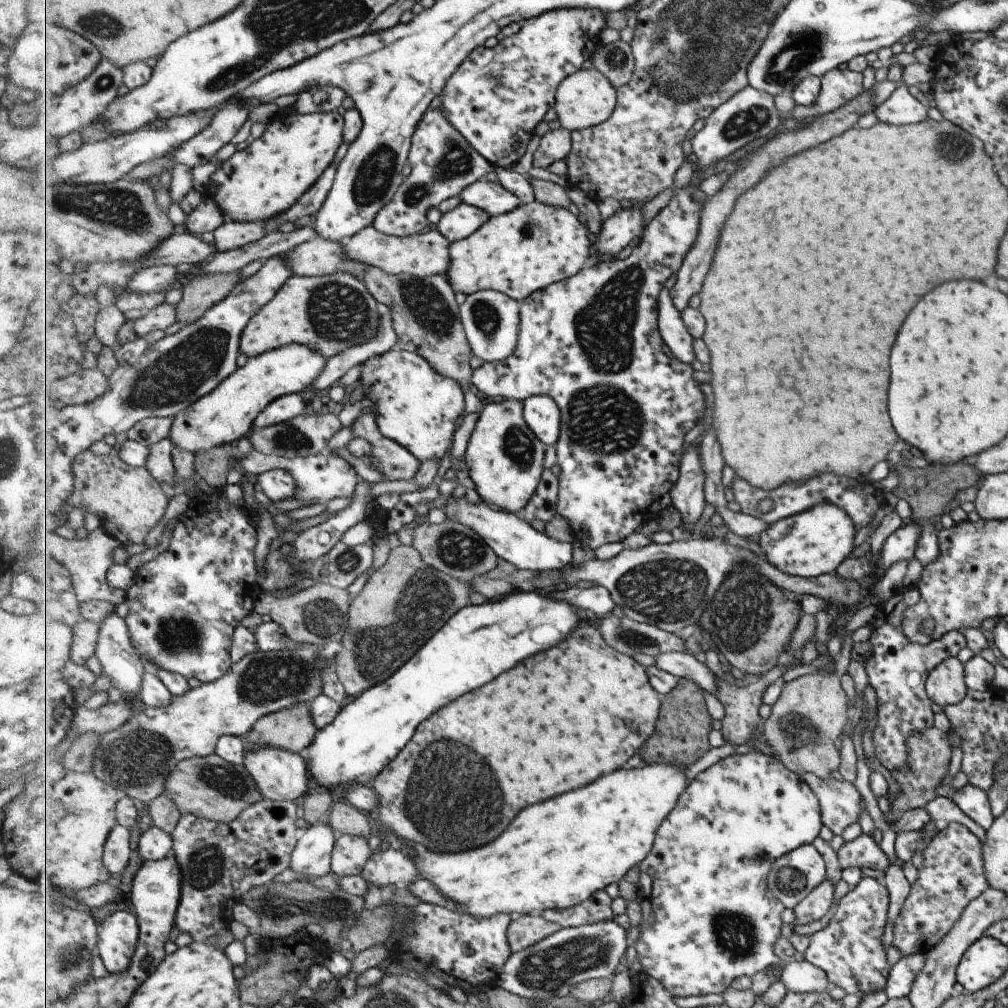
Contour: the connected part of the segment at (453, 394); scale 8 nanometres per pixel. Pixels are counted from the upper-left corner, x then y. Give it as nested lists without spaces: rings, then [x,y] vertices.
[[[395,348],[381,356],[371,357],[361,366],[360,381],[357,384],[363,384],[368,389],[361,401],[353,404],[344,402],[344,407],[338,414],[344,426],[352,427],[363,413],[376,408],[378,425],[383,436],[408,448],[422,464],[426,460],[443,458],[445,452],[453,446],[453,434],[459,426],[461,416],[465,414],[465,394],[461,390],[461,384],[449,377],[444,377],[426,358],[417,353]]]

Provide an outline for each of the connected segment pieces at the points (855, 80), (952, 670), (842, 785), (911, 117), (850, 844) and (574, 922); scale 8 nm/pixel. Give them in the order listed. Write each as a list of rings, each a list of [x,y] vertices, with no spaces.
[[[834,68],[820,76],[821,92],[817,93],[815,102],[808,107],[796,105],[789,118],[799,119],[807,116],[817,117],[843,106],[848,100],[863,92],[861,88],[861,73],[850,71],[848,68]]]
[[[955,656],[942,660],[926,676],[924,691],[935,709],[958,703],[966,693],[964,666]]]
[[[803,773],[803,780],[814,791],[822,807],[822,821],[832,834],[840,835],[851,822],[858,822],[862,807],[862,795],[848,781],[819,778],[813,773]]]
[[[905,85],[896,88],[872,112],[879,123],[888,125],[913,125],[927,118],[927,108],[909,94]]]
[[[863,833],[852,841],[844,842],[837,850],[836,857],[841,868],[871,868],[885,872],[890,865],[886,852],[870,836]]]
[[[600,890],[581,904],[566,909],[549,909],[541,914],[551,922],[555,921],[561,924],[562,928],[580,927],[605,919],[613,919],[615,914],[613,914],[611,904],[613,904],[613,898],[605,890]]]

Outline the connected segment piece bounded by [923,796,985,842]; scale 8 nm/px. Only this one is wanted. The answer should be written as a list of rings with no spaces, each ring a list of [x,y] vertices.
[[[936,796],[933,800],[929,800],[929,802],[923,806],[923,809],[929,814],[929,817],[936,822],[960,823],[977,837],[979,842],[983,842],[983,838],[985,838],[985,830],[978,824],[975,824],[971,818],[967,818],[950,798]]]

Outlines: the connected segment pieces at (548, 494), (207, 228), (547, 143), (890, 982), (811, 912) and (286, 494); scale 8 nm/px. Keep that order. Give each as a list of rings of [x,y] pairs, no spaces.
[[[546,469],[542,474],[542,482],[538,486],[538,491],[531,498],[526,506],[523,520],[528,523],[531,520],[543,520],[549,522],[551,518],[556,518],[558,514],[558,498],[560,495],[560,477],[555,476],[550,469]]]
[[[203,192],[203,198],[195,210],[187,216],[182,229],[189,230],[194,235],[205,234],[205,232],[215,232],[227,220],[231,220],[225,215],[220,204],[207,193]]]
[[[561,126],[543,135],[533,155],[533,166],[549,169],[554,162],[565,161],[572,151],[572,133]]]
[[[915,953],[902,957],[890,967],[883,989],[888,999],[900,999],[908,995],[913,979],[924,965],[925,959],[925,953]]]
[[[823,879],[813,891],[807,894],[802,902],[794,908],[796,922],[793,925],[801,926],[801,924],[809,924],[813,920],[819,920],[833,903],[831,892],[833,892],[834,886],[827,879]]]
[[[271,469],[257,476],[257,483],[264,494],[275,502],[294,498],[298,491],[298,481],[285,469]]]

